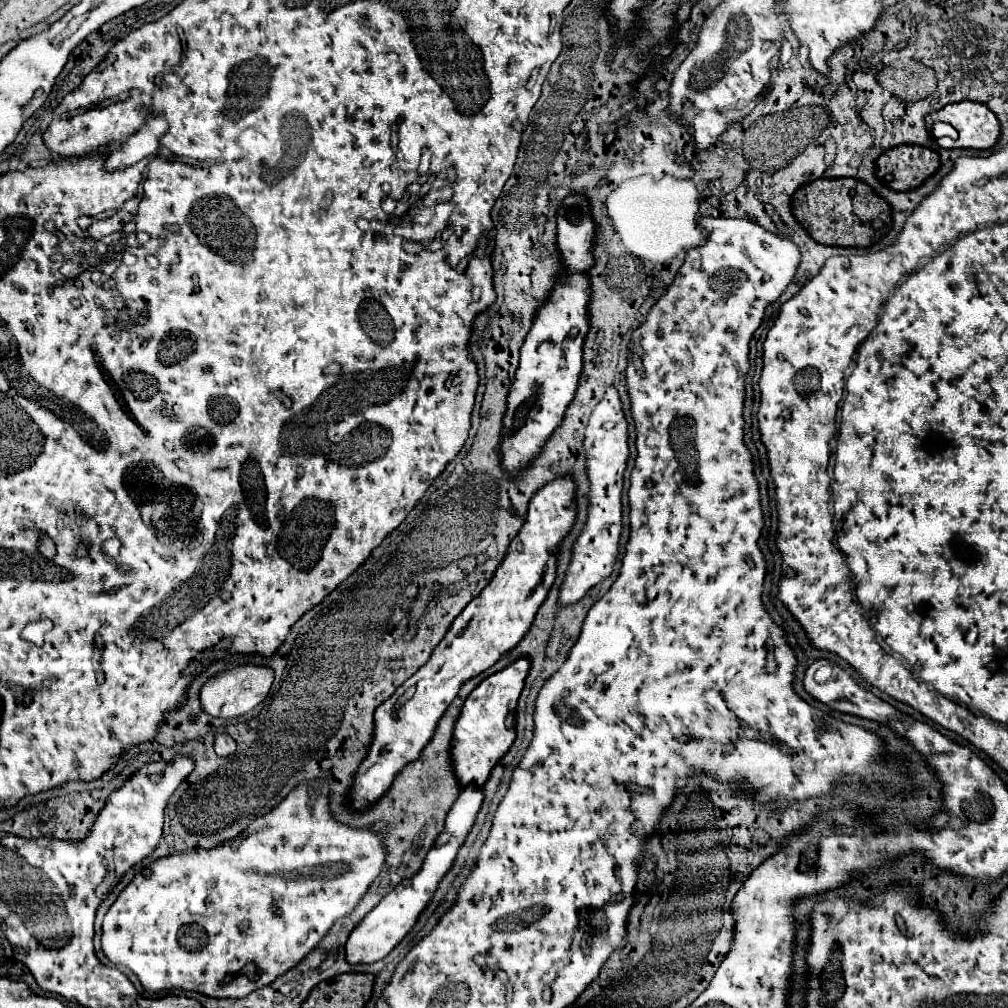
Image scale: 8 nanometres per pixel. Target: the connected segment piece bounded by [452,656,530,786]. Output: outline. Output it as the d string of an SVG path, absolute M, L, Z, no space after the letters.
M520 656L520 660L514 660L500 672L482 680L480 686L466 698L466 704L456 722L454 740L452 740L454 768L458 772L458 778L462 780L462 786L468 786L472 782L476 782L478 786L484 786L492 768L512 746L516 738L514 712L516 712L518 698L524 690L528 672L530 672L530 660L526 656Z

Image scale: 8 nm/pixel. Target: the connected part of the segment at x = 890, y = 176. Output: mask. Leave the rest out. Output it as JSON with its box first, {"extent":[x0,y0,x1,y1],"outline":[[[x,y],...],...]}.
{"extent":[878,146,940,190],"outline":[[[902,146],[886,150],[878,158],[878,178],[892,190],[914,190],[940,168],[940,156],[932,148]]]}

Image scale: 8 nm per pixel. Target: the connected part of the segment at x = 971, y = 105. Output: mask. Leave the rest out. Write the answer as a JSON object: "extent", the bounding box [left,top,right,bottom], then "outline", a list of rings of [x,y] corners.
{"extent":[926,102,1000,150],"outline":[[[956,102],[948,104],[942,110],[926,116],[928,124],[948,122],[958,130],[958,140],[938,142],[944,148],[976,148],[986,150],[992,148],[1000,138],[1000,120],[998,116],[980,102]]]}

